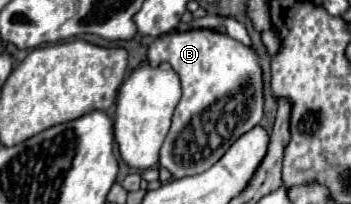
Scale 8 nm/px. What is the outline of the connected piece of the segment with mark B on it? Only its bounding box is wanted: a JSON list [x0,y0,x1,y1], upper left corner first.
[147,28,263,178]

